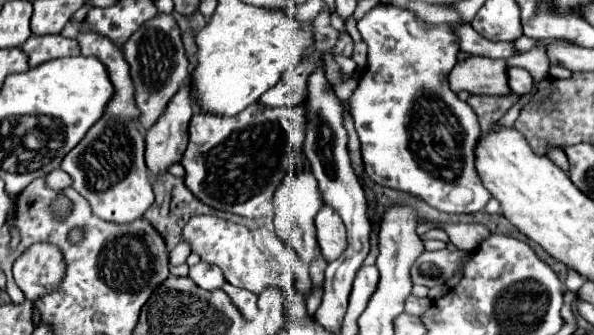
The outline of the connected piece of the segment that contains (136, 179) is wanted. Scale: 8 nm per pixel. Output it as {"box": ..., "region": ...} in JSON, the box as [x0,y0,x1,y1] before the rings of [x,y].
{"box":[61,21,153,223],"region":[[[69,21],[63,27],[63,37],[77,39],[81,55],[93,55],[109,71],[109,79],[115,87],[113,97],[109,99],[103,117],[87,131],[87,135],[73,147],[61,161],[61,169],[71,175],[73,189],[83,195],[93,213],[103,221],[111,223],[131,223],[141,219],[145,211],[153,205],[153,189],[149,171],[145,167],[145,135],[139,121],[139,109],[135,103],[135,87],[129,73],[129,63],[123,57],[123,49],[113,43],[109,37],[99,35],[97,31],[81,31],[83,21]]]}

